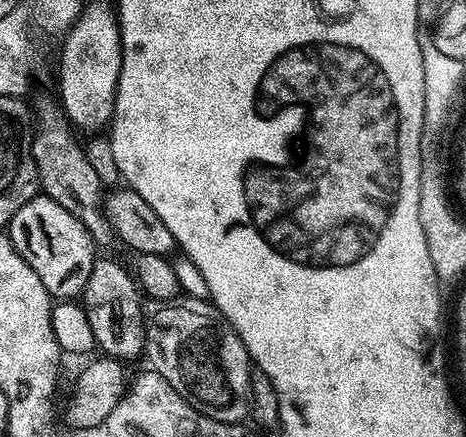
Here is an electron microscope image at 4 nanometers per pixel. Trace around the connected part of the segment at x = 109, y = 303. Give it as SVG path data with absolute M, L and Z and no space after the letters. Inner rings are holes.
M98 257L80 296L80 302L88 313L88 321L92 324L95 344L99 348L102 346L107 356L123 361L129 361L137 351L139 354L146 341L144 303L134 299L134 289L136 291L136 283L127 268L125 271L112 260Z

